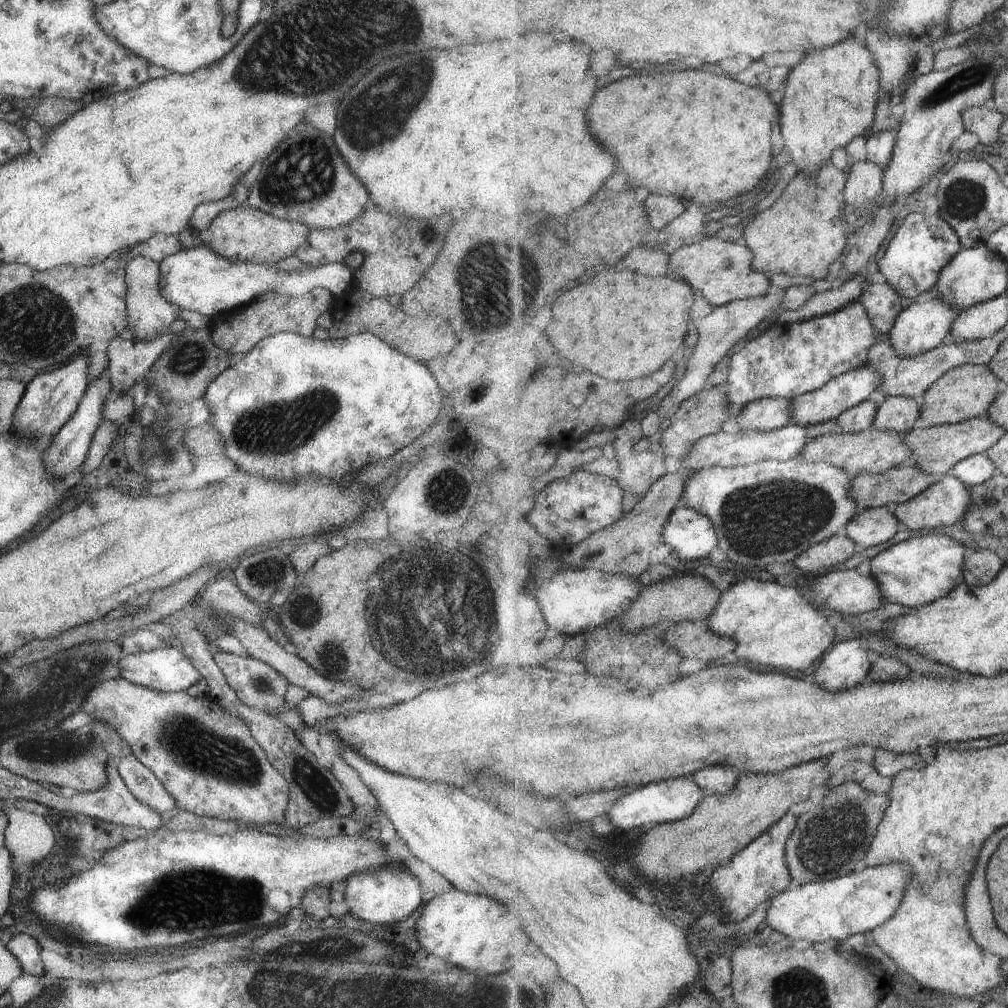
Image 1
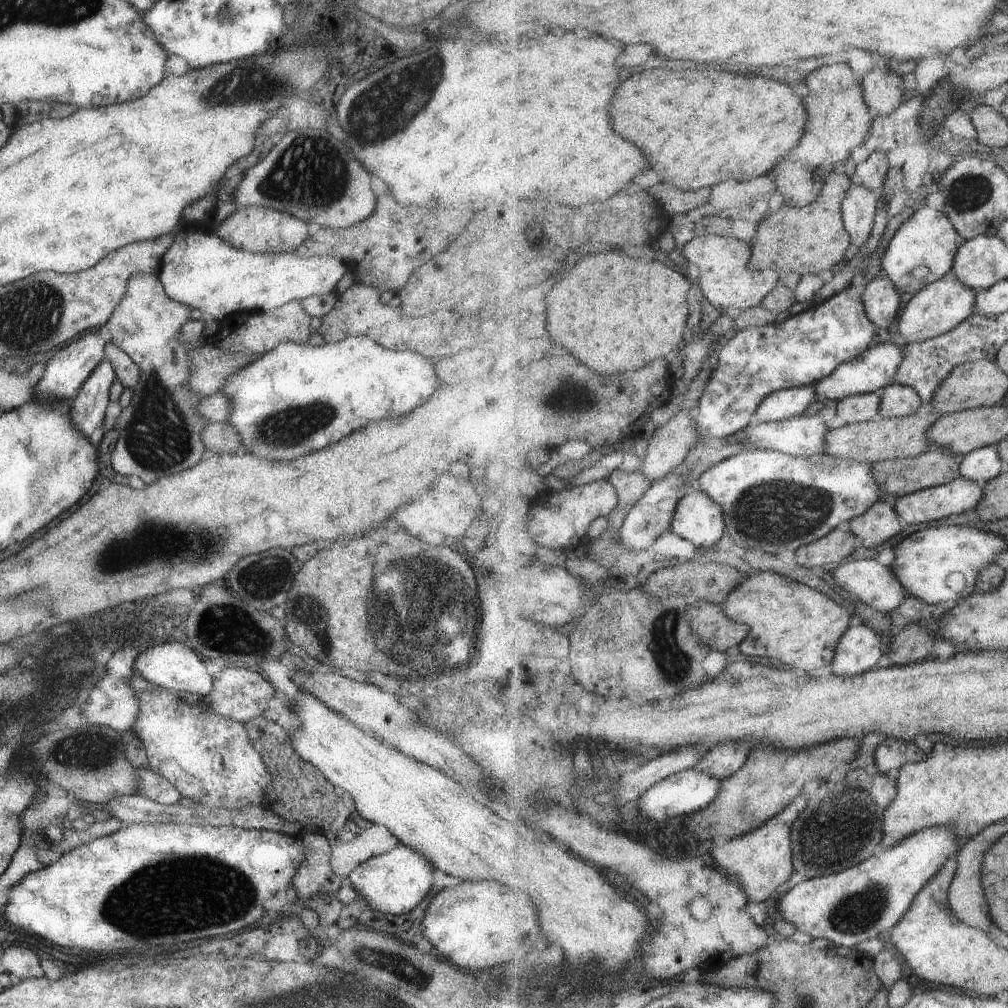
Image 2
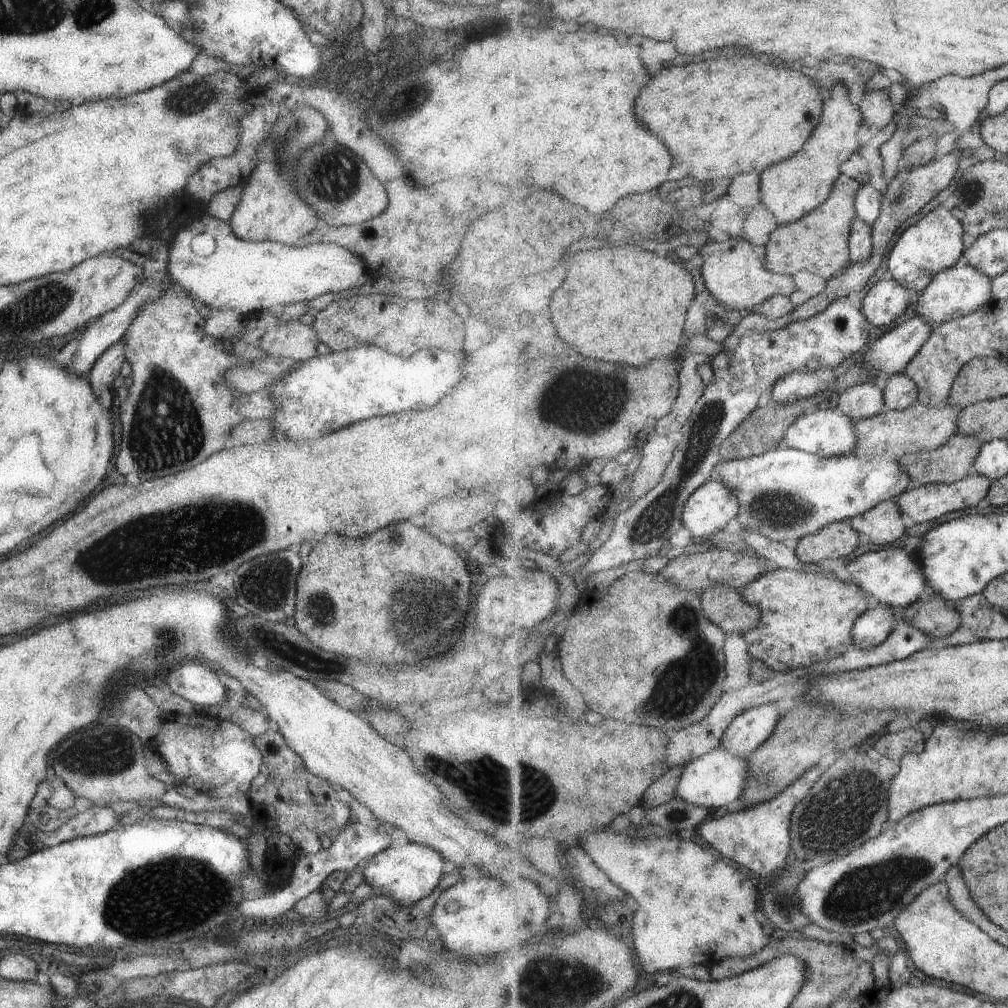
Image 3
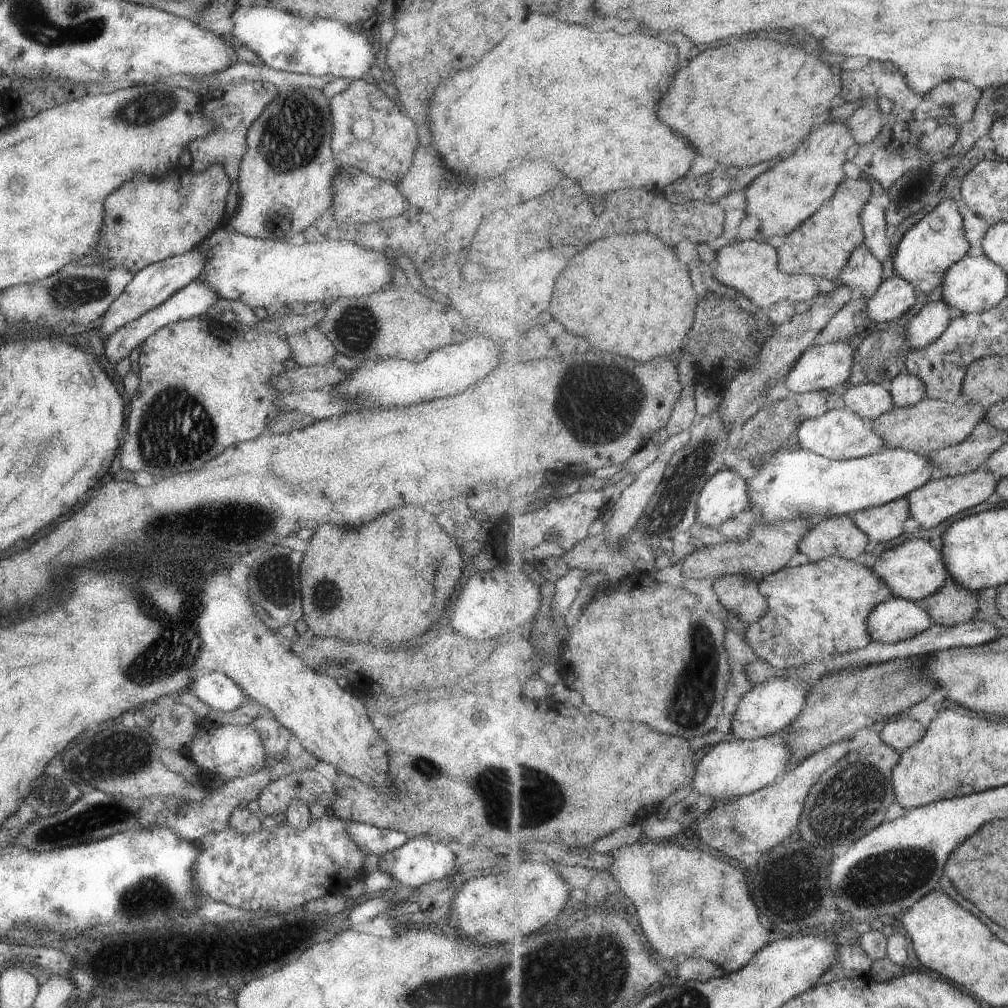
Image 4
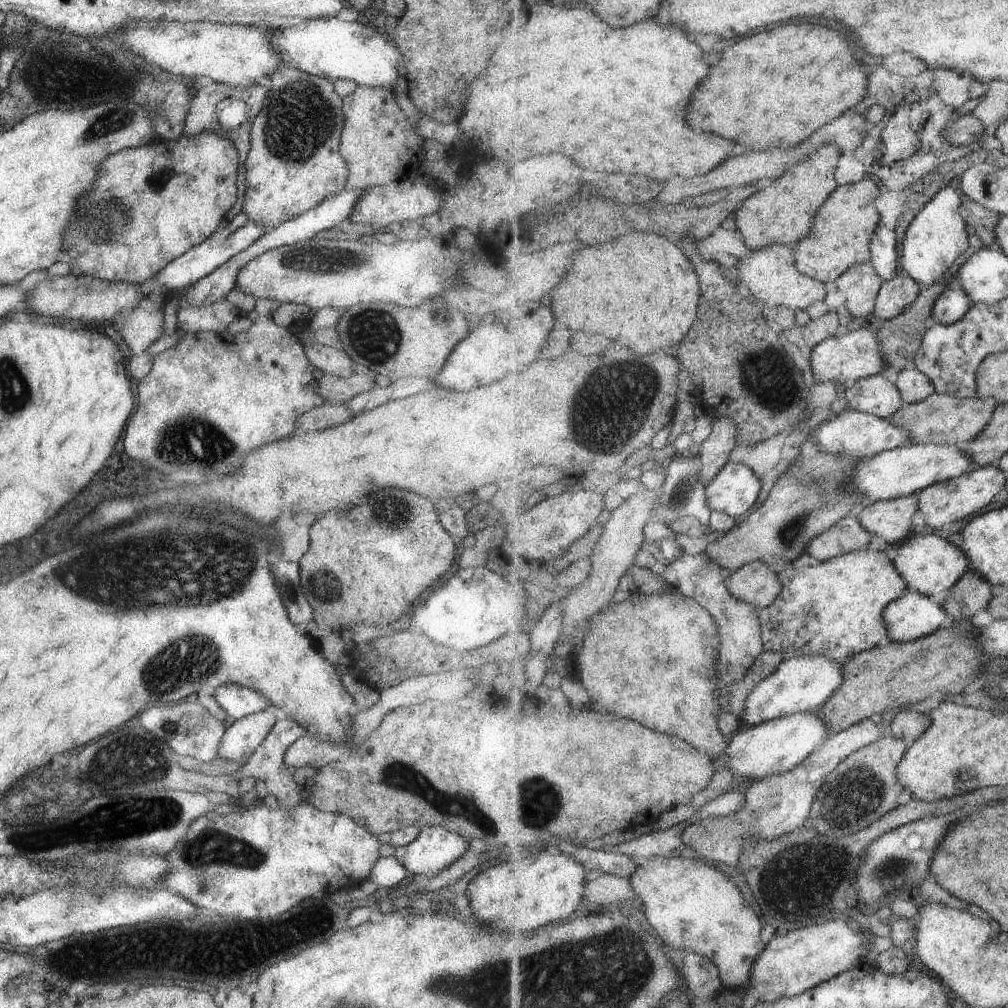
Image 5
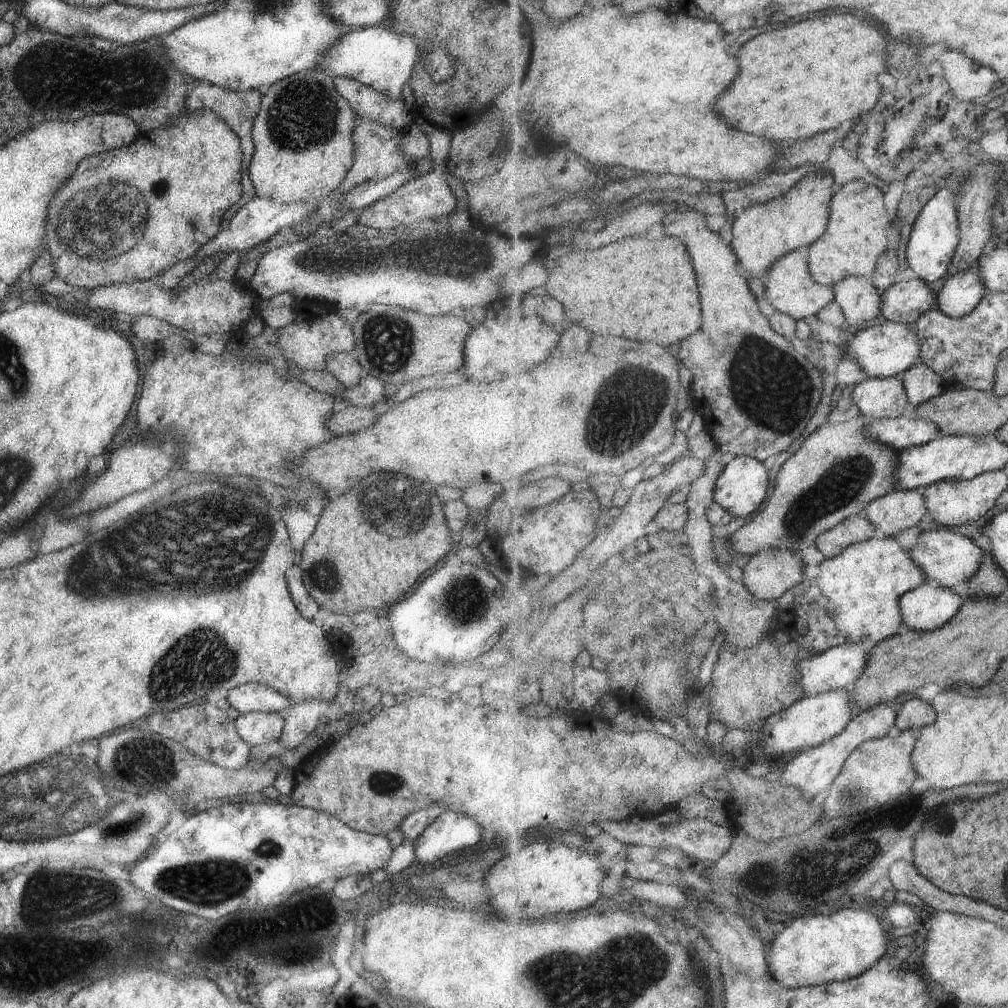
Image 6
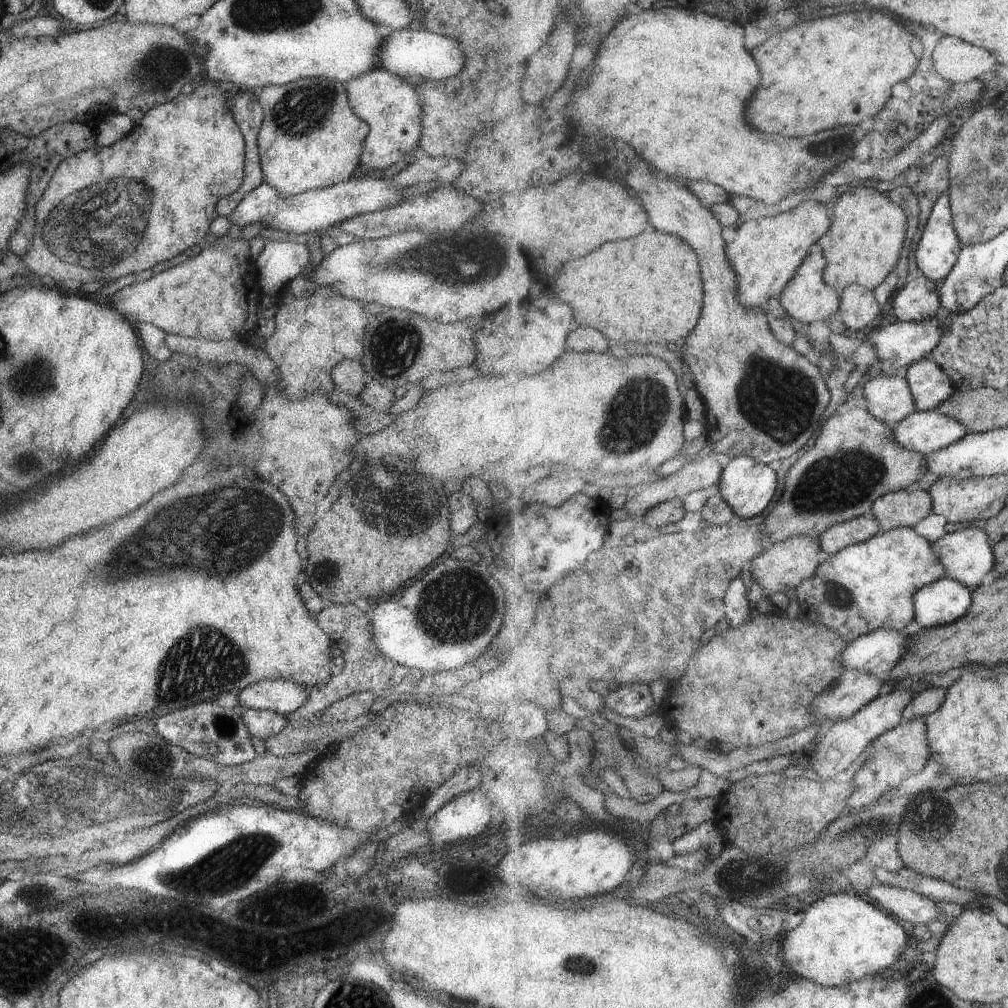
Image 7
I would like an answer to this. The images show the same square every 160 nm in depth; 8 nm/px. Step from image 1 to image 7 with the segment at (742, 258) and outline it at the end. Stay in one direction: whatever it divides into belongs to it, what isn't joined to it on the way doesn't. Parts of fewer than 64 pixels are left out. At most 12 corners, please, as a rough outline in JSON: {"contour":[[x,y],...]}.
{"contour":[[810,254],[779,294],[805,324],[840,310],[841,294],[825,282],[828,262]]}

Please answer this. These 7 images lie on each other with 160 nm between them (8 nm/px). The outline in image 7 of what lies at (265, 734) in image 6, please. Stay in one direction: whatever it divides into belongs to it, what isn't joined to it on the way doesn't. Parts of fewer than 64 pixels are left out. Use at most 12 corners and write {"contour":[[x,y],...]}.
{"contour":[[267,709],[239,710],[250,736],[275,736],[285,716]]}

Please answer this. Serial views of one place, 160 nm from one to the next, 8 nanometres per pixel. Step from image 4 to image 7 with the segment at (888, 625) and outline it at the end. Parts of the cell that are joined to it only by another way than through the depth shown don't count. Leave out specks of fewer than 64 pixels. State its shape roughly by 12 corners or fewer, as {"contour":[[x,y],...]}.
{"contour":[[945,576],[914,598],[923,630],[963,618],[973,589]]}

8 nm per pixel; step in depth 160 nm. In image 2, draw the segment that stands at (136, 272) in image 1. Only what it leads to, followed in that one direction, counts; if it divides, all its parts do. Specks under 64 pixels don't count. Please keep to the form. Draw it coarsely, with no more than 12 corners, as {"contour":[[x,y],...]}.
{"contour":[[133,274],[104,325],[139,369],[111,466],[145,485],[206,454],[189,306]]}

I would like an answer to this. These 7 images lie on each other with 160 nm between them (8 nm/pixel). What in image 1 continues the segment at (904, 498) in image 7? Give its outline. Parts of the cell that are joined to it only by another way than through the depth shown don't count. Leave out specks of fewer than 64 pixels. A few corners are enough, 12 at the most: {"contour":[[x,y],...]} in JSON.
{"contour":[[888,506],[857,513],[844,533],[871,548],[902,527]]}

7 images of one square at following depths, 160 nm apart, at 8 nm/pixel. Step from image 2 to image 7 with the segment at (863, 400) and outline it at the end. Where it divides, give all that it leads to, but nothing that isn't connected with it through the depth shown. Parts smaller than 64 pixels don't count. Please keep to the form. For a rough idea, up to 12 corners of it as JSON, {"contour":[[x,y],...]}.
{"contour":[[903,377],[867,381],[866,409],[894,426],[916,411]]}

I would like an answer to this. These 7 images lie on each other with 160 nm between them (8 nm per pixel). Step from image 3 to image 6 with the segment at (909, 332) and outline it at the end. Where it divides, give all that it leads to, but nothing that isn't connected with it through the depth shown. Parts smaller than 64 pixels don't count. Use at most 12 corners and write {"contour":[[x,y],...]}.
{"contour":[[975,266],[945,280],[936,302],[969,316],[986,294]]}

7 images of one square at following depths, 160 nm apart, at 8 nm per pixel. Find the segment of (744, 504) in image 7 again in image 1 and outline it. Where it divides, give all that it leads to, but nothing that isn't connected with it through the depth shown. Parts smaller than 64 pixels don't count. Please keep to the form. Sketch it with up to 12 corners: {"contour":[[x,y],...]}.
{"contour":[[679,506],[664,542],[684,560],[703,560],[718,546],[715,523]]}

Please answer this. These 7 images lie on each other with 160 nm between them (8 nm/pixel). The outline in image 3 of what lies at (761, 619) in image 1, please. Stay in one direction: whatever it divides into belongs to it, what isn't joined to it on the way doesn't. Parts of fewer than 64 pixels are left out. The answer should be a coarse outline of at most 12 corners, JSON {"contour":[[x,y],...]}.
{"contour":[[772,567],[742,636],[773,672],[843,656],[867,590]]}

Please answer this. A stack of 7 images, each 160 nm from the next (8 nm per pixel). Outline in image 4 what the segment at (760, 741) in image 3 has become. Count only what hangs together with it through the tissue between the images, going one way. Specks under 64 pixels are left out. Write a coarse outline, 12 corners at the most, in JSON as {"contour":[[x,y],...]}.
{"contour":[[784,672],[755,685],[731,718],[737,739],[789,728],[811,683]]}

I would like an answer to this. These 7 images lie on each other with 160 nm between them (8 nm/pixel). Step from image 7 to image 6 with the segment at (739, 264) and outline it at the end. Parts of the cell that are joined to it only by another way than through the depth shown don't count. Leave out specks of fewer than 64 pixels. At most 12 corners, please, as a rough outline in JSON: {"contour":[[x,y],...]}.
{"contour":[[829,171],[734,217],[730,244],[762,280],[824,236]]}

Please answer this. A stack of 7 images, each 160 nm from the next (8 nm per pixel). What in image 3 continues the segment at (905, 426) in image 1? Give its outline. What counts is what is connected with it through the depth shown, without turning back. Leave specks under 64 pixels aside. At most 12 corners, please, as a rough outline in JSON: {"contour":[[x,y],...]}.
{"contour":[[903,373],[887,378],[888,411],[920,401],[919,384]]}

